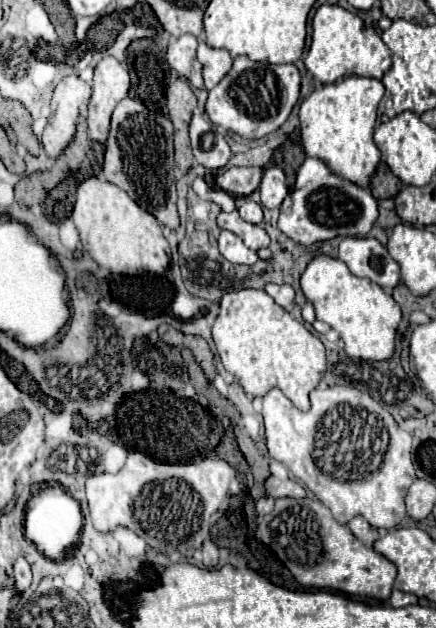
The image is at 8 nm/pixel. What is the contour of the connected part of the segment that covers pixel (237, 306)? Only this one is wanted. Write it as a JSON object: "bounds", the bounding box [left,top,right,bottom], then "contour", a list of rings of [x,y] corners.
{"bounds":[212,288,326,410],"contour":[[[252,288],[224,294],[212,336],[226,372],[234,372],[246,394],[256,398],[266,396],[272,388],[280,388],[298,410],[310,410],[308,394],[326,372],[326,350],[324,344],[306,330],[302,322],[290,318],[272,296]]]}

